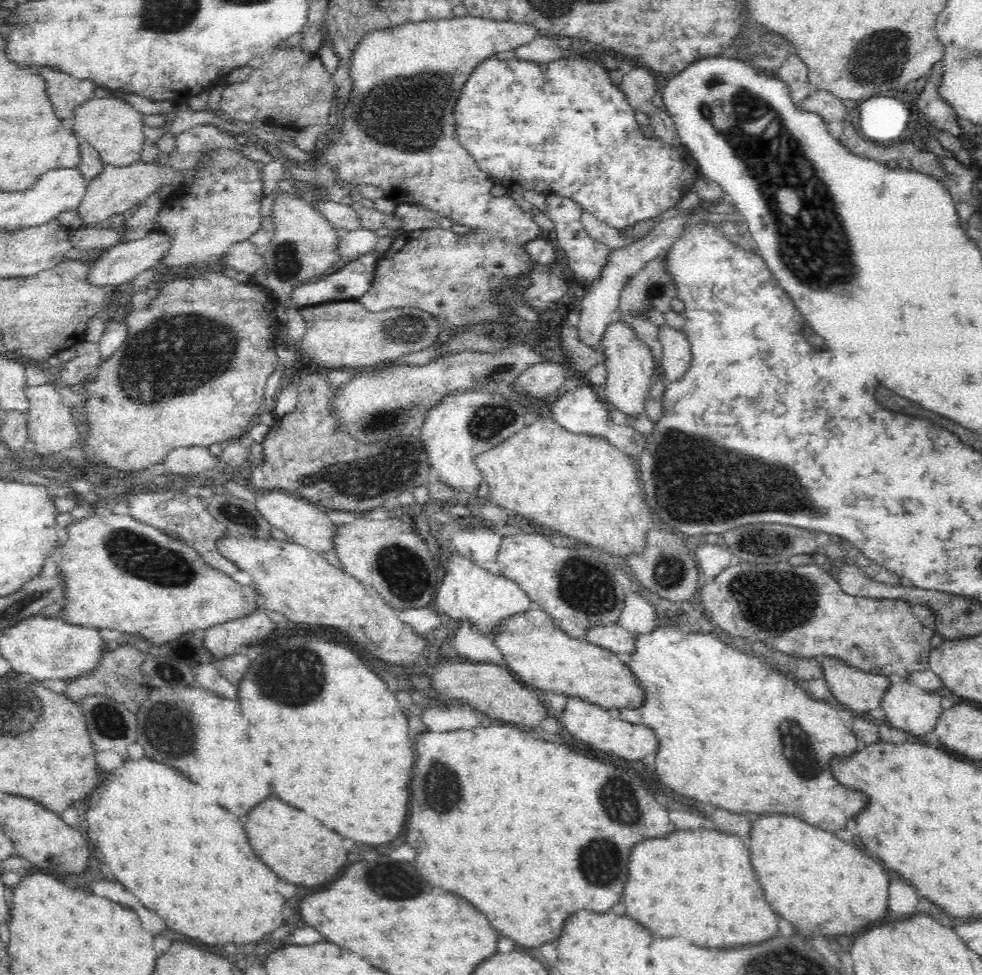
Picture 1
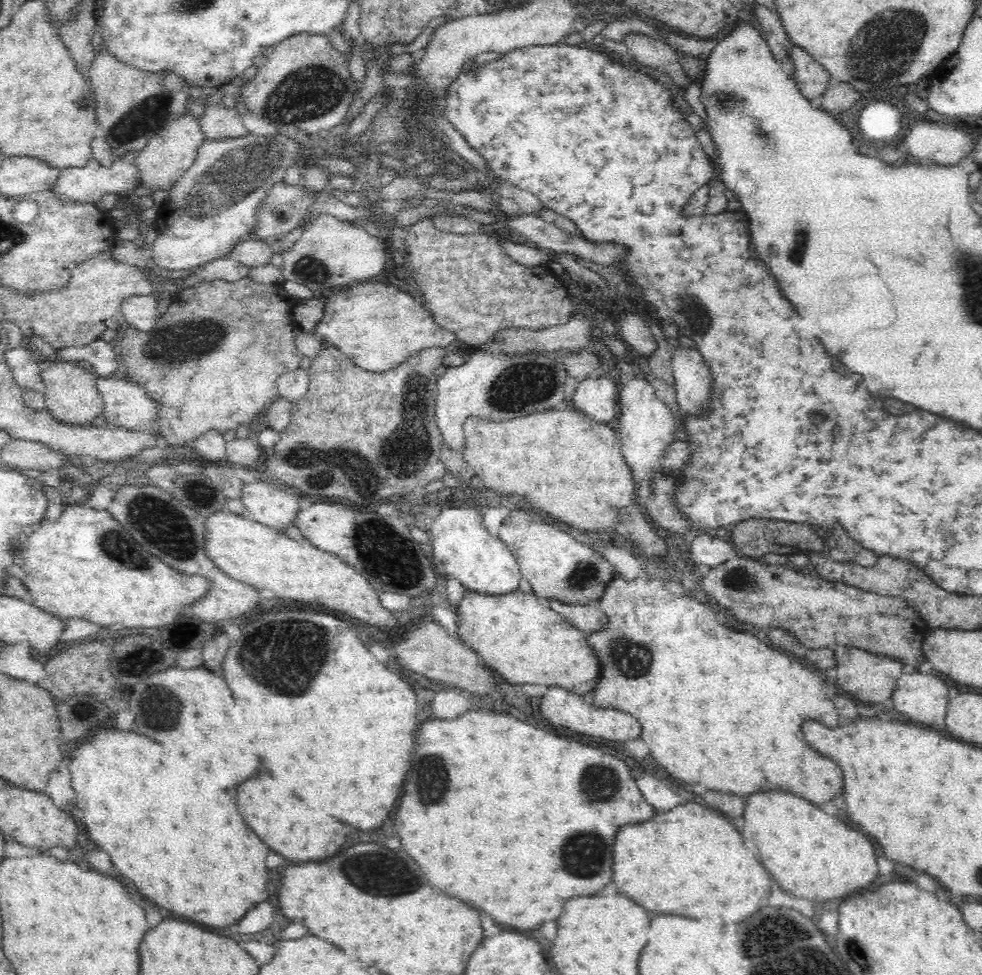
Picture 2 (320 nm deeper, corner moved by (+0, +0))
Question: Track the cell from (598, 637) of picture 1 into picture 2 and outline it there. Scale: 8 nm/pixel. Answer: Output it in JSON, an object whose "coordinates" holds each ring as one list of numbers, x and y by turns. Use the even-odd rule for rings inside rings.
{"coordinates":[[556,599,545,601,552,610,560,613,568,623,585,634,606,628,607,616,600,610,599,601,587,605,566,604]]}

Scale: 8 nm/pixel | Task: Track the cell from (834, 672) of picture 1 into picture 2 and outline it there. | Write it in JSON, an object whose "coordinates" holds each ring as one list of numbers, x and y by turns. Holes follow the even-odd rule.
{"coordinates":[[835,645,833,648,837,668,836,687,840,692,856,702,875,707,893,696,898,678,903,673,903,664,900,661,856,647]]}

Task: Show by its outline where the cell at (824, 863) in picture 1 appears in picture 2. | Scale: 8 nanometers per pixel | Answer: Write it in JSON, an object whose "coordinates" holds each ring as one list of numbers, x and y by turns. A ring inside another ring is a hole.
{"coordinates":[[774,790,774,792,756,792,748,796,743,818,742,837,747,843,750,843,750,840,754,842,762,854,764,868,782,888,792,892,796,898,808,898,814,902,848,898,850,894,868,888,878,874,874,846,862,832,842,822,841,816,831,816,792,792]]}

